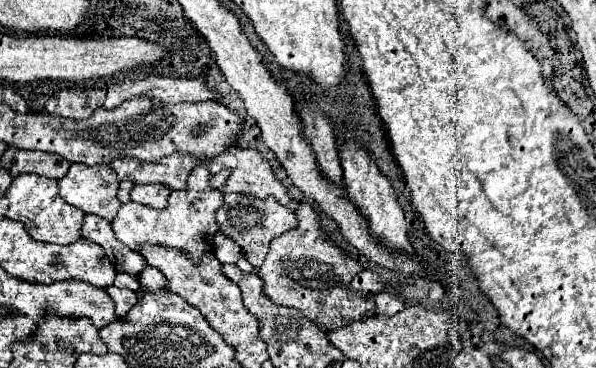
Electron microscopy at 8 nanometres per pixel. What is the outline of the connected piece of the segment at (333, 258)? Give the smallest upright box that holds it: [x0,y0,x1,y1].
[259,204,375,332]

